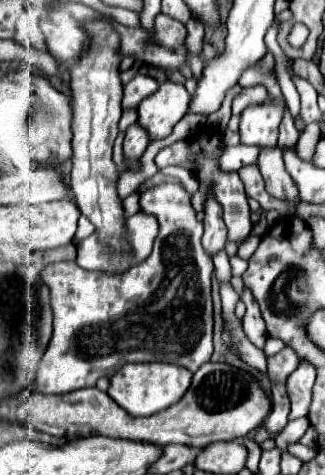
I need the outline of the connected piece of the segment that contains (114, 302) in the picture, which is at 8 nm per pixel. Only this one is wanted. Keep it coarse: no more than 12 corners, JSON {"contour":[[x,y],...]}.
{"contour":[[183,184],[125,276],[53,262],[37,392],[213,354],[213,262]]}

